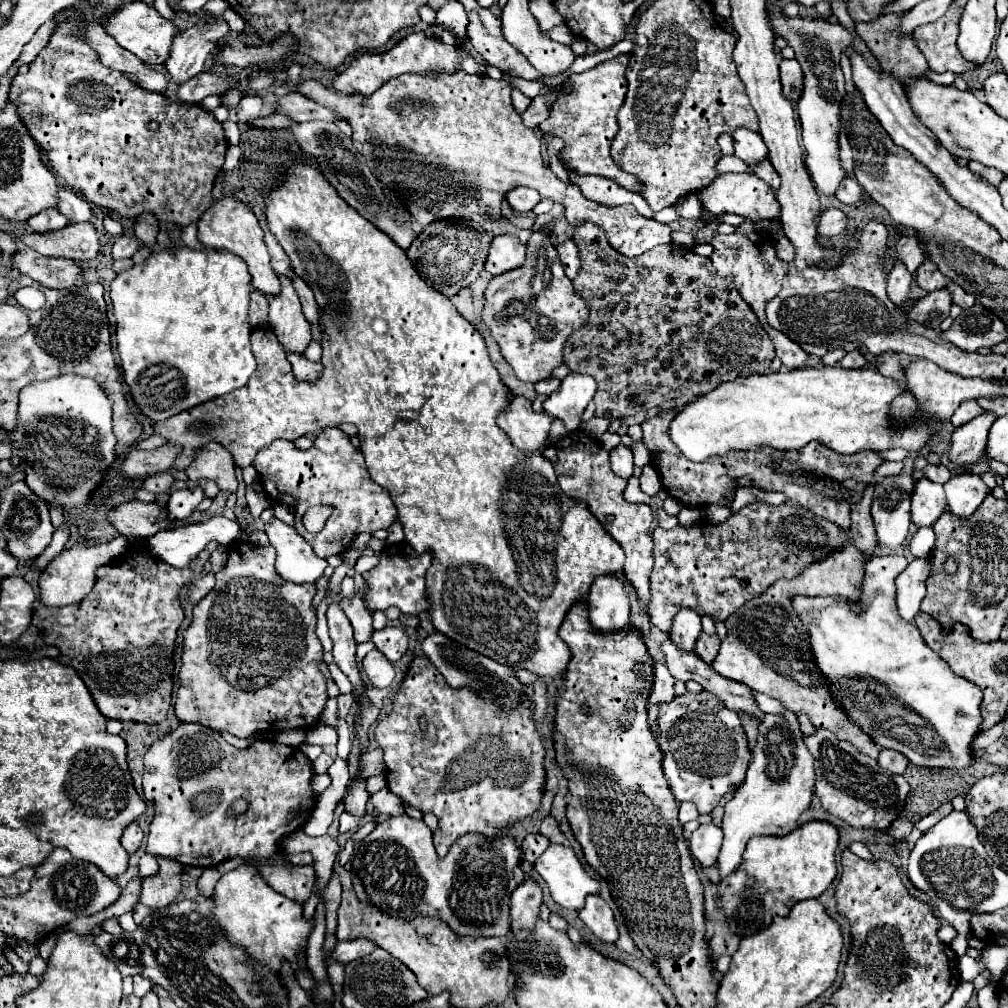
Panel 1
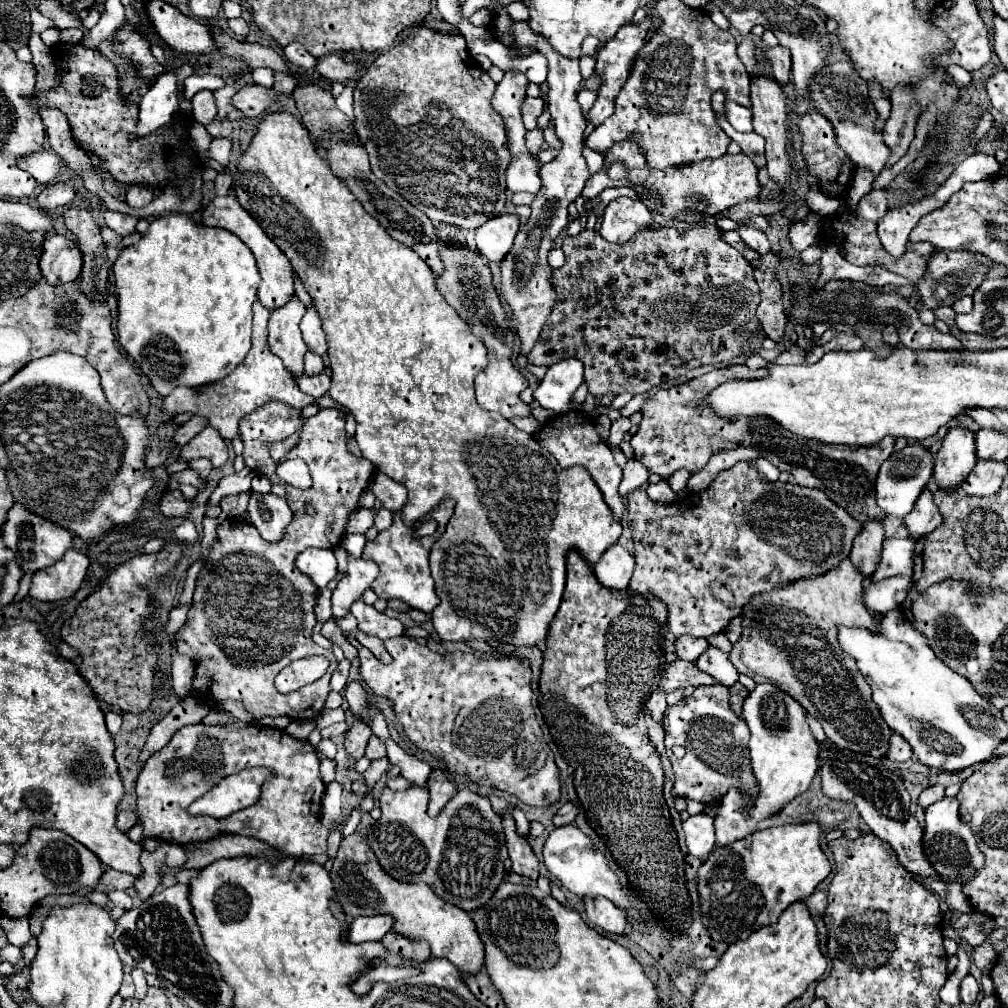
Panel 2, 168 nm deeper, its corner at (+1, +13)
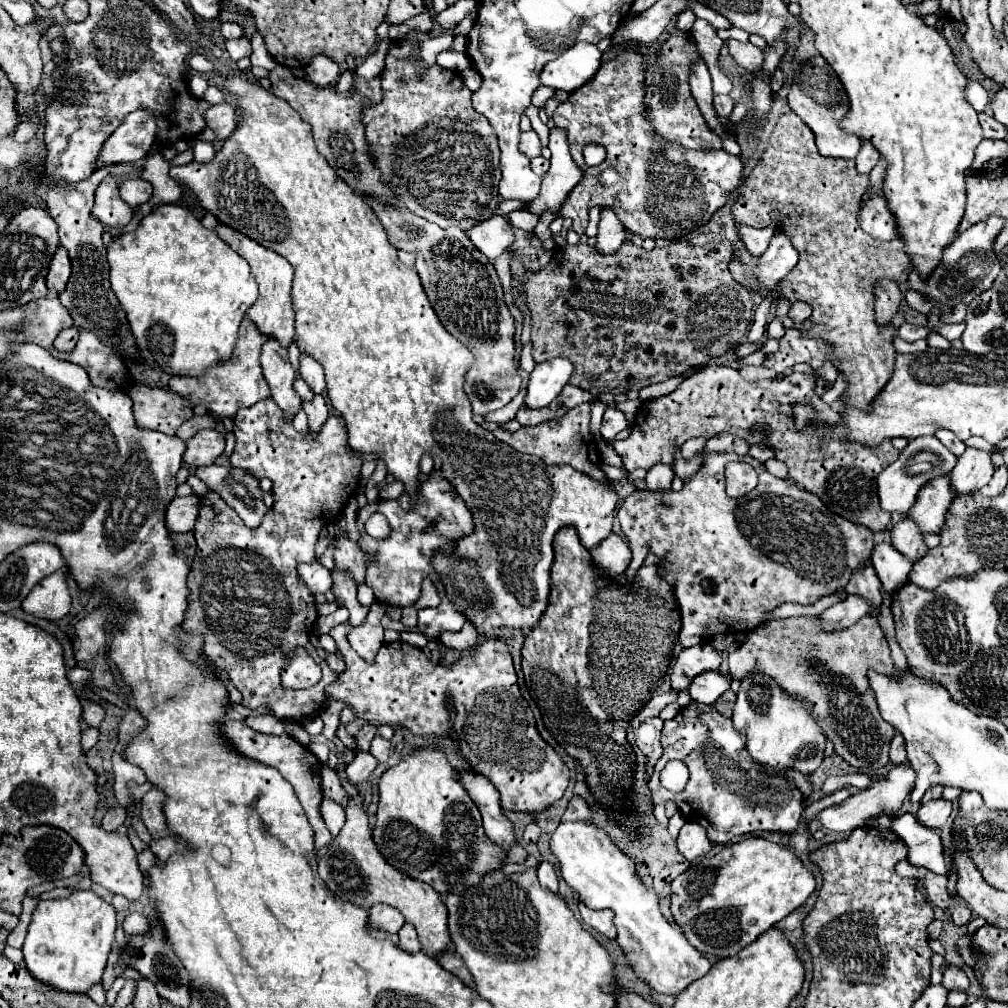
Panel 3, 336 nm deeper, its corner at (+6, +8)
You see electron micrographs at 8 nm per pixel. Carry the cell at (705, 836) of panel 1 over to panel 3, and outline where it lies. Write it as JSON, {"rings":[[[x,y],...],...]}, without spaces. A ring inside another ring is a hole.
{"rings":[[[686,821],[678,835],[678,851],[688,859],[694,861],[700,855],[706,855],[712,849],[710,839],[706,837],[706,829],[694,821]]]}

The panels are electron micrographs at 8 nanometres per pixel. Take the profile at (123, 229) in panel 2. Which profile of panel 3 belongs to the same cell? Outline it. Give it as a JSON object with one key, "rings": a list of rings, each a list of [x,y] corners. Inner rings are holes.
{"rings":[[[108,175],[100,187],[96,189],[96,201],[92,207],[92,215],[104,225],[104,227],[126,227],[132,219],[132,209],[122,203],[118,195],[118,185],[112,175]]]}

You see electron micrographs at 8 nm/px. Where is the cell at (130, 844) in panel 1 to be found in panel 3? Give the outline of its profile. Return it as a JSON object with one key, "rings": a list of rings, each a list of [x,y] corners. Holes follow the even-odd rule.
{"rings":[[[116,805],[116,807],[112,807],[112,809],[104,815],[104,819],[102,819],[102,829],[106,829],[106,831],[116,831],[120,825],[124,825],[124,821],[126,821],[126,809],[120,807],[120,805]]]}

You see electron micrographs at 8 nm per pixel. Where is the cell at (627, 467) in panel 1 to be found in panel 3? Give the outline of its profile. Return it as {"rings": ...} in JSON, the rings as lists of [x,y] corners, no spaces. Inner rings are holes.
{"rings":[[[606,409],[604,419],[602,419],[602,437],[606,441],[614,441],[614,437],[628,427],[628,421],[622,411],[618,409]]]}

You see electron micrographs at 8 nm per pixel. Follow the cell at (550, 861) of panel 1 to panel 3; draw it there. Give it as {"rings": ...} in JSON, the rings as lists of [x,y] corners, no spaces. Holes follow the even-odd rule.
{"rings":[[[588,821],[560,823],[550,839],[550,851],[560,863],[564,881],[580,895],[582,903],[614,911],[618,945],[624,949],[636,975],[648,981],[658,993],[678,995],[692,981],[704,977],[712,969],[710,961],[686,941],[684,933],[664,919],[656,895],[636,877],[634,863],[622,855],[596,825]]]}

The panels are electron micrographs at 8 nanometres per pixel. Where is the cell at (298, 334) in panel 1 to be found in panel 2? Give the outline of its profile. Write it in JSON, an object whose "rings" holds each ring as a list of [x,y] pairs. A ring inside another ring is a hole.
{"rings":[[[295,296],[269,316],[269,350],[283,360],[293,378],[299,378],[303,374],[303,356],[307,352],[299,330],[303,312],[305,306]]]}

